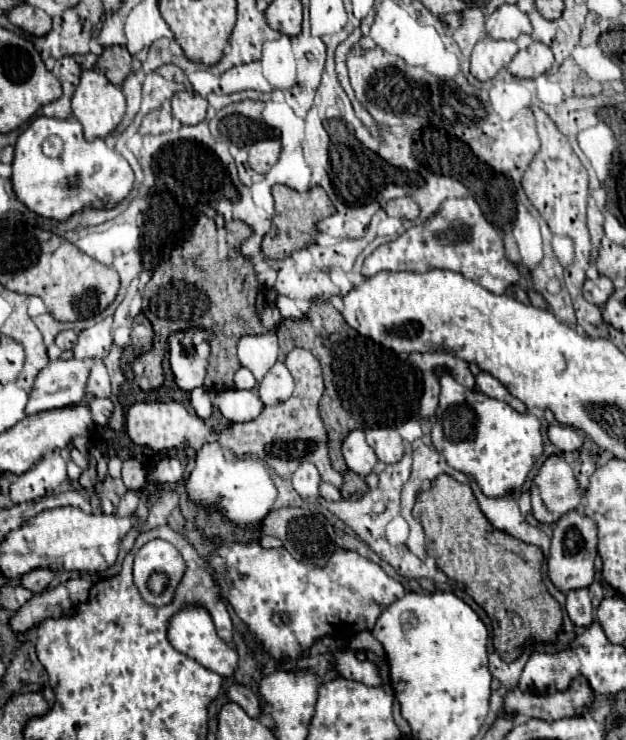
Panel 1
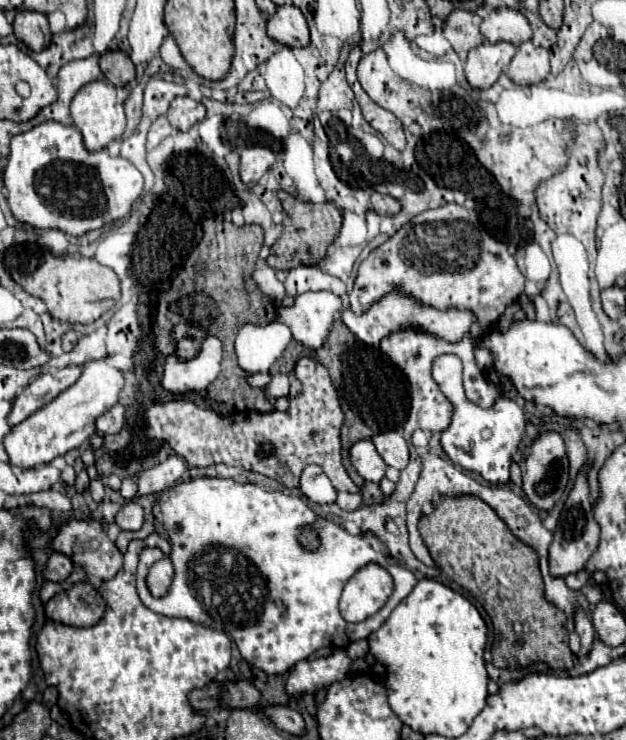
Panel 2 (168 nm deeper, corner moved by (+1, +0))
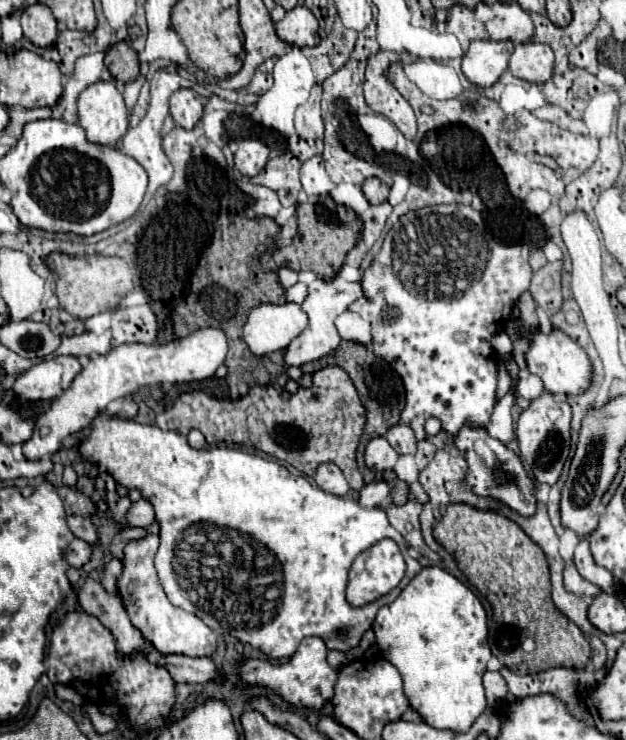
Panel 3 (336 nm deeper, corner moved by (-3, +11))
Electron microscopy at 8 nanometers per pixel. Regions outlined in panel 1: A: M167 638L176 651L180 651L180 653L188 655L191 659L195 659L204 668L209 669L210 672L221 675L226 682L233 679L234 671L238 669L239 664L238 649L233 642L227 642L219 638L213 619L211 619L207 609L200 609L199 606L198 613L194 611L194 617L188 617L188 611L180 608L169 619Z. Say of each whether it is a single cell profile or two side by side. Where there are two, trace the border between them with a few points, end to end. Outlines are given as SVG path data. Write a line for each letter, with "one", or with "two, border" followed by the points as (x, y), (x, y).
A: one

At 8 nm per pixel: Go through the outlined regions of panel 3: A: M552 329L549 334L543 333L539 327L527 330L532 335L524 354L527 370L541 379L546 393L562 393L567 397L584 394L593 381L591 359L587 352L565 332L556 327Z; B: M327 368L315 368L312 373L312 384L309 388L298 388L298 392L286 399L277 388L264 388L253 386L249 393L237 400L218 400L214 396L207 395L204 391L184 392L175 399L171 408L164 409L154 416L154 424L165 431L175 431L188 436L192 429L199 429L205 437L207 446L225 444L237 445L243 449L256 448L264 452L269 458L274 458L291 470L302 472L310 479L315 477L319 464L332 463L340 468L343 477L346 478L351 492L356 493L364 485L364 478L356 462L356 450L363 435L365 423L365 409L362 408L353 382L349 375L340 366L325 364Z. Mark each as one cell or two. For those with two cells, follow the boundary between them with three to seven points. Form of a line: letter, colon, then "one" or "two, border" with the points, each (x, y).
A: one
B: one

